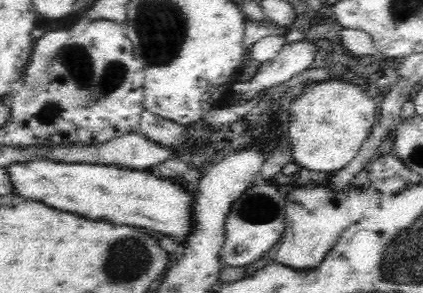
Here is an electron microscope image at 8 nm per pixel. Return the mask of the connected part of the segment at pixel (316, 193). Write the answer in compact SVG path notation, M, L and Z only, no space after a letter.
M315 183L293 186L285 201L286 230L277 245L278 263L293 269L317 267L347 227L363 219L367 210L381 205L387 197L395 194L397 193L385 194L372 184L365 188L357 188L350 184L343 191L334 191L330 186Z

